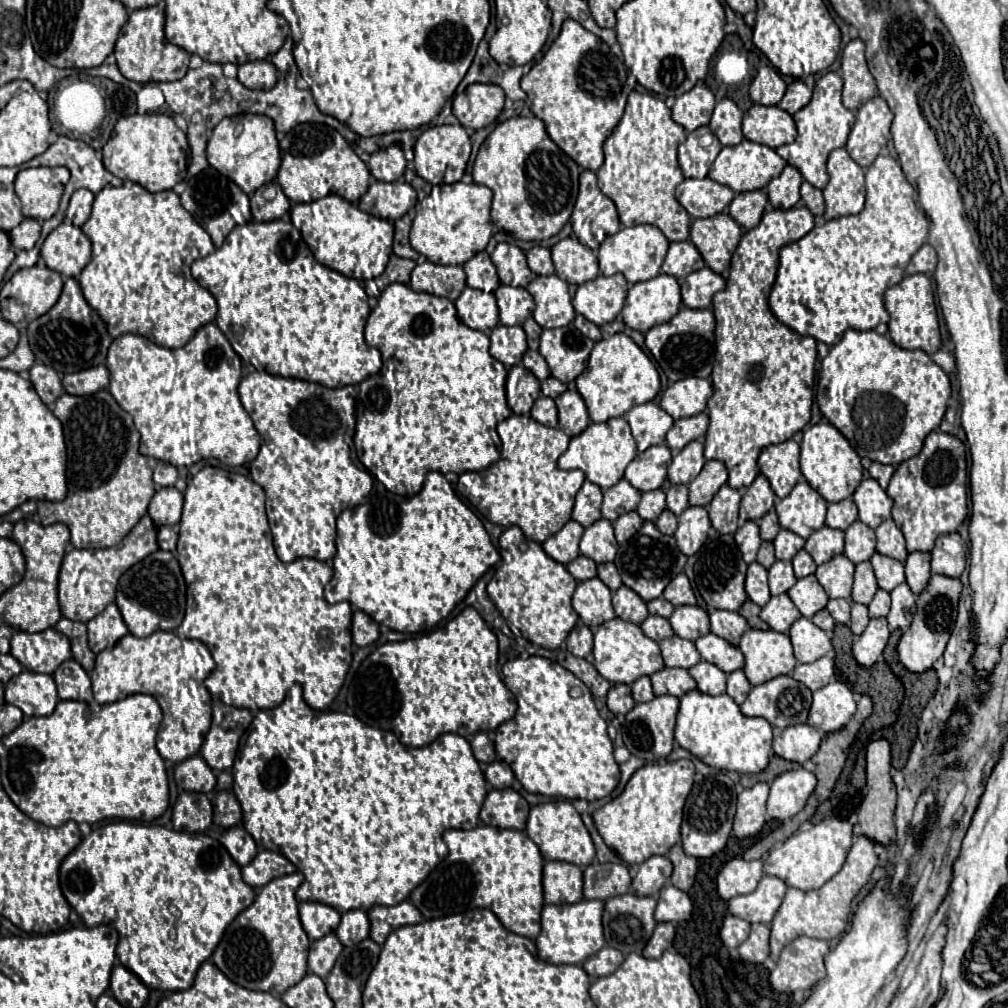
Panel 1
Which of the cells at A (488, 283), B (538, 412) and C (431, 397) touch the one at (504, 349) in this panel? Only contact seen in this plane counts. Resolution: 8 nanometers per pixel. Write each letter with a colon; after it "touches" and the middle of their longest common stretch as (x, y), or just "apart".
A: apart
B: apart
C: touches (495, 357)

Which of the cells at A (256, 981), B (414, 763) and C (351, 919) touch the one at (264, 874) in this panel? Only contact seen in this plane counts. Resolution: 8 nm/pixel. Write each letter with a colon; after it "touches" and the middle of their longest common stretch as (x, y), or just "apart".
A: touches (276, 877)
B: touches (282, 855)
C: apart

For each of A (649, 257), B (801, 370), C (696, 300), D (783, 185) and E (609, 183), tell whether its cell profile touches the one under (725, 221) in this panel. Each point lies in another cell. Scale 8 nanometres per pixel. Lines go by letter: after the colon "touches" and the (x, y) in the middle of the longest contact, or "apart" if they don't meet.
A: apart
B: touches (734, 252)
C: touches (714, 270)
D: apart
E: touches (689, 228)

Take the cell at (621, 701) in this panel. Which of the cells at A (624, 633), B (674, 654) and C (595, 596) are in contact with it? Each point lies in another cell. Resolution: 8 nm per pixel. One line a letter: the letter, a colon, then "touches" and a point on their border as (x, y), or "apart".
A: touches (621, 683)
B: apart
C: apart

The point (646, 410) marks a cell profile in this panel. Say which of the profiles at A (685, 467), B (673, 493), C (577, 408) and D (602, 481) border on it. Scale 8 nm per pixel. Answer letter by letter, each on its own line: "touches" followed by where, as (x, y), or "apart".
A: apart
B: apart
C: apart
D: touches (631, 433)

